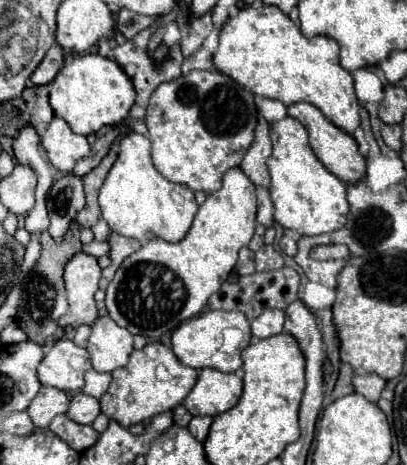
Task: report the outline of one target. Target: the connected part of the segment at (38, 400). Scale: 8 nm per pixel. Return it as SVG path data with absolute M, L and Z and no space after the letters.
M43 386L39 390L39 394L33 398L33 402L29 404L27 412L29 412L29 416L37 428L47 428L49 422L57 414L65 414L67 408L69 408L69 398L63 390Z

